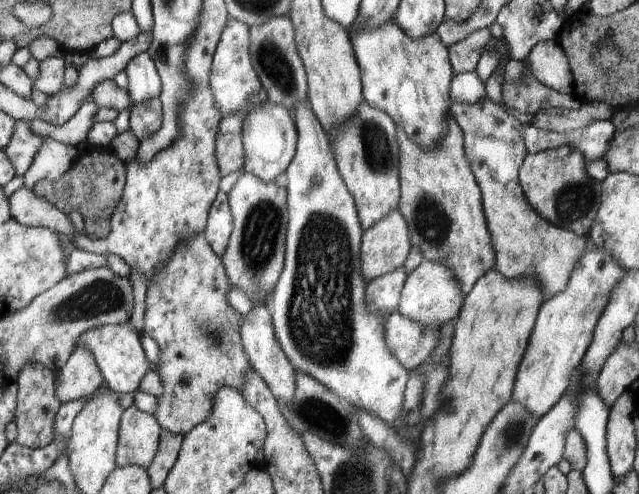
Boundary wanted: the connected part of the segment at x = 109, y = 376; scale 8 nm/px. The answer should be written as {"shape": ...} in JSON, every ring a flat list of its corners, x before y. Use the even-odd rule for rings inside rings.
{"shape":[[130,322,122,324,104,325,97,329,89,329,77,337,76,347,87,347,100,367,104,383,121,395,131,395,139,390,139,383,151,368,141,337,134,330]]}

